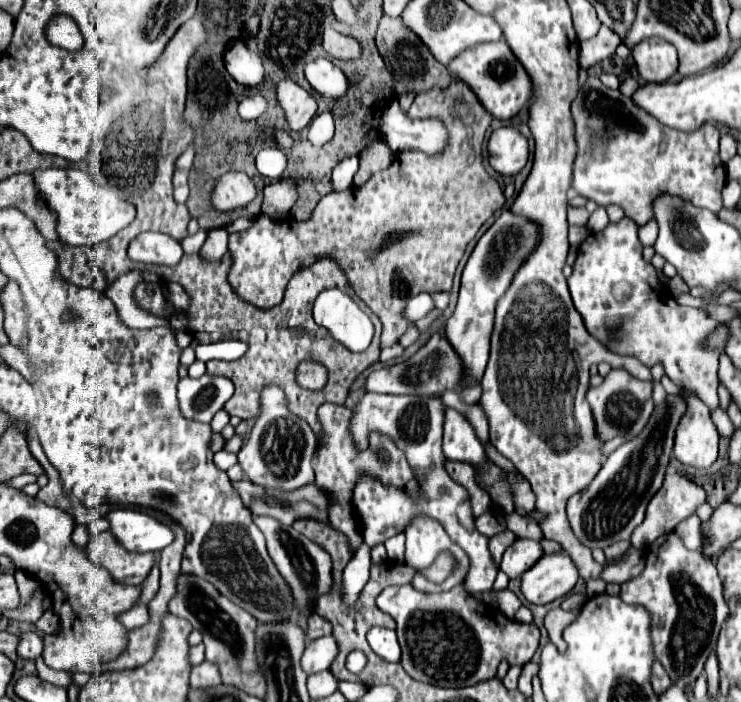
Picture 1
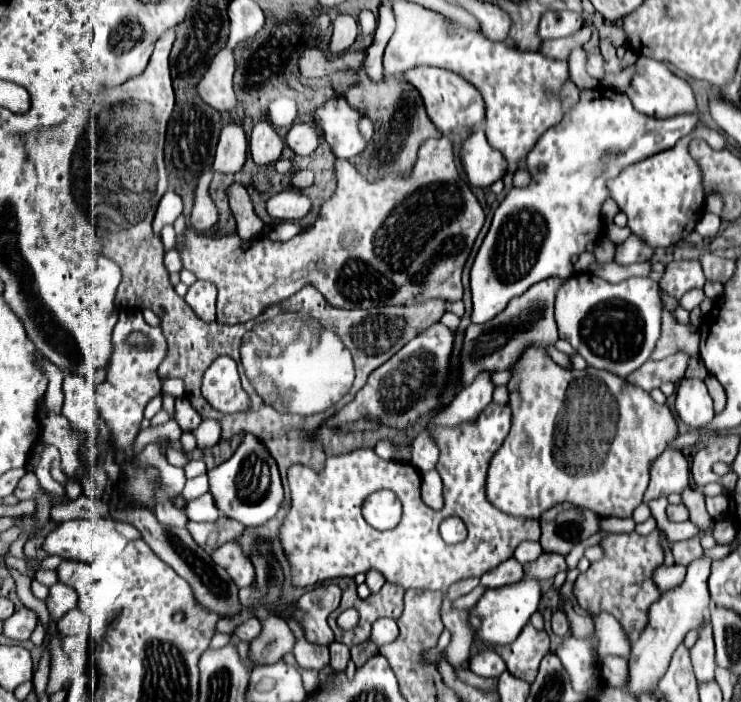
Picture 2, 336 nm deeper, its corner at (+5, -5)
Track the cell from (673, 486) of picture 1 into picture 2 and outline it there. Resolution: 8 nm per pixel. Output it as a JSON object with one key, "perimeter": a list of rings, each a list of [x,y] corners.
{"perimeter":[[[665,449],[649,465],[649,487],[643,501],[657,497],[667,497],[671,493],[681,493],[689,485],[689,467],[687,459],[677,449]]]}

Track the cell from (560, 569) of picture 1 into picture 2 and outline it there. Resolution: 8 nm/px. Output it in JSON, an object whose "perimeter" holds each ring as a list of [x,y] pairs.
{"perimeter":[[[525,577],[523,581],[499,589],[487,589],[475,607],[469,609],[469,627],[473,629],[473,641],[477,643],[477,653],[469,657],[469,671],[481,677],[499,677],[505,671],[503,657],[495,651],[501,645],[509,645],[517,639],[529,617],[537,611],[541,601],[541,585],[537,579]]]}

